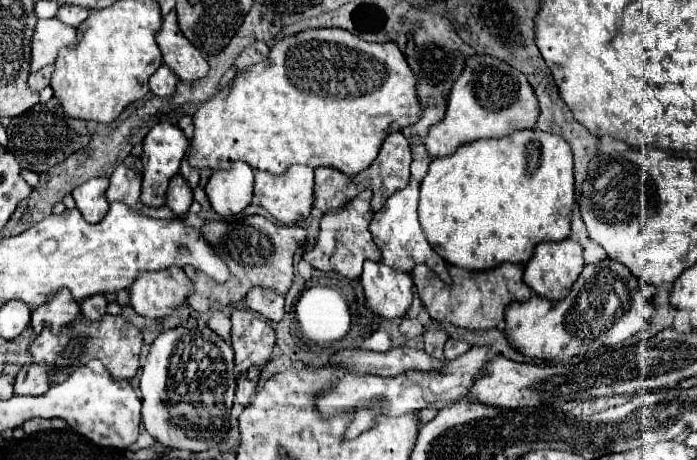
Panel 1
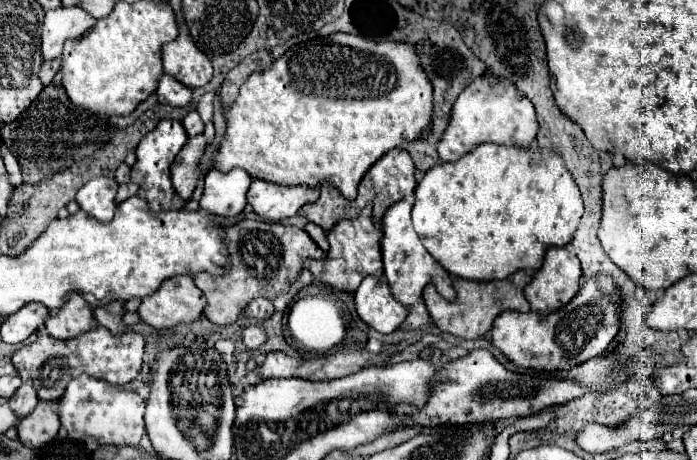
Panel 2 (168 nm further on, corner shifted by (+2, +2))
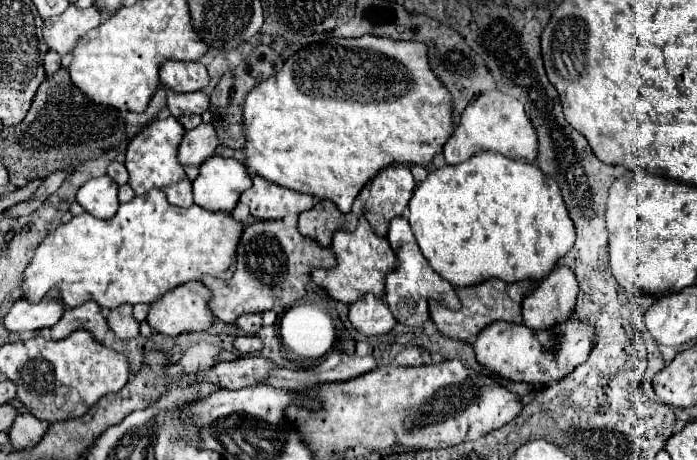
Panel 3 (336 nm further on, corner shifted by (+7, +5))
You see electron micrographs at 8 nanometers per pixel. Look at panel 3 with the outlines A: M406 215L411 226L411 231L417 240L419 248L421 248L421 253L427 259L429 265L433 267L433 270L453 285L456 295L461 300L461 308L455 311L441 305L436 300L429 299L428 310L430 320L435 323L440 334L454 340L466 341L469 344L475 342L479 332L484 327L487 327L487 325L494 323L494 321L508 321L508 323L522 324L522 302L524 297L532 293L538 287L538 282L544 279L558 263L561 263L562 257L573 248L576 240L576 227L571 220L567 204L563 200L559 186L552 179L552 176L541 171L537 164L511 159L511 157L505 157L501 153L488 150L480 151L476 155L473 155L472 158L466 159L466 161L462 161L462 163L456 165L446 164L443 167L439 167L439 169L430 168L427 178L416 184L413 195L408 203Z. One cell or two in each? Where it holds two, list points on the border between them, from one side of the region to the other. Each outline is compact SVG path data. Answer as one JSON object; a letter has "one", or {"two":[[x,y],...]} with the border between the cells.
{"A":{"two":[[537,282],[529,278],[509,282],[491,277],[476,284],[457,286],[455,288]]}}

